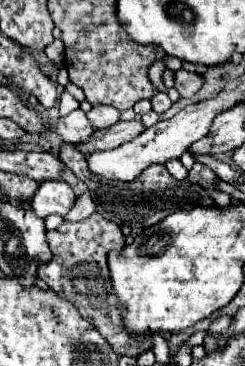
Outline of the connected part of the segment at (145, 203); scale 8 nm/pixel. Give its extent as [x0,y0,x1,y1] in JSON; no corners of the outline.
[59,143,215,227]

